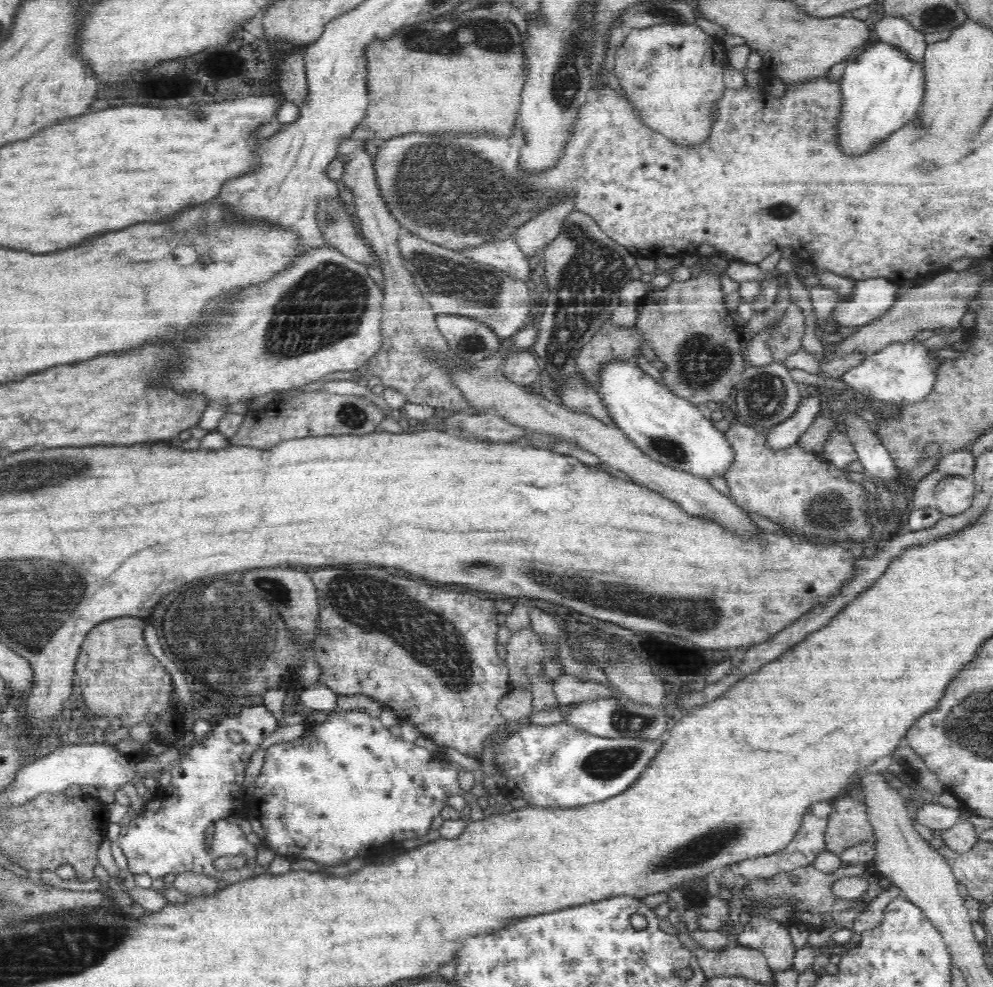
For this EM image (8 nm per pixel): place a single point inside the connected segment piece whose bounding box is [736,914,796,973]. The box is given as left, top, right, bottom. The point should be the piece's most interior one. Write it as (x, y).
(766, 936)

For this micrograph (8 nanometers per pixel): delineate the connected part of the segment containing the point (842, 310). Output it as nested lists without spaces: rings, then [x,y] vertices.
[[[882,277],[857,281],[849,300],[836,304],[831,312],[833,324],[841,326],[864,326],[876,318],[882,318],[894,304],[900,286]]]

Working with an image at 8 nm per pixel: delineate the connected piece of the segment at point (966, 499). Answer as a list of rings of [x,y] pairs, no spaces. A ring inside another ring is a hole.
[[[945,476],[936,486],[937,509],[946,516],[960,514],[972,506],[975,486],[971,477]]]

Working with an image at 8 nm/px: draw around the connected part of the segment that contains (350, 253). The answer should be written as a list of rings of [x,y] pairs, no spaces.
[[[340,197],[338,200],[334,198],[318,202],[317,220],[322,237],[332,245],[332,248],[366,268],[372,263],[381,269],[378,257],[371,251],[363,236],[355,231],[352,219],[347,215]]]

